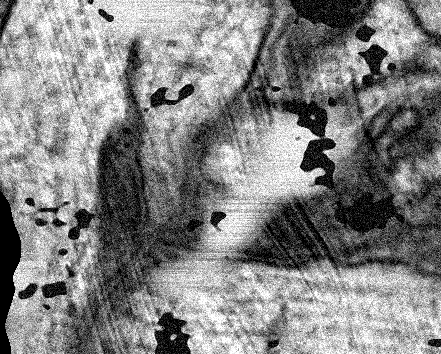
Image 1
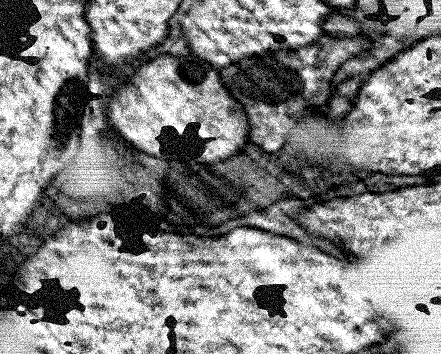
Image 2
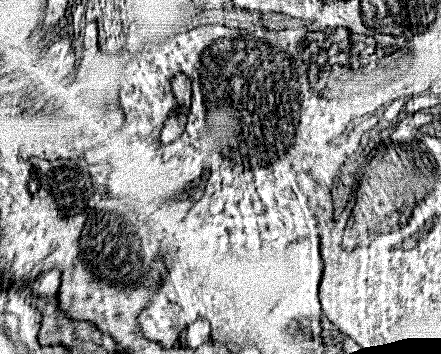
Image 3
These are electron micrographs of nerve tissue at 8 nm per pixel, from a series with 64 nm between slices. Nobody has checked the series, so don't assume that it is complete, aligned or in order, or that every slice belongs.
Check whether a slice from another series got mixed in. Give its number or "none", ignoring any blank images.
3

